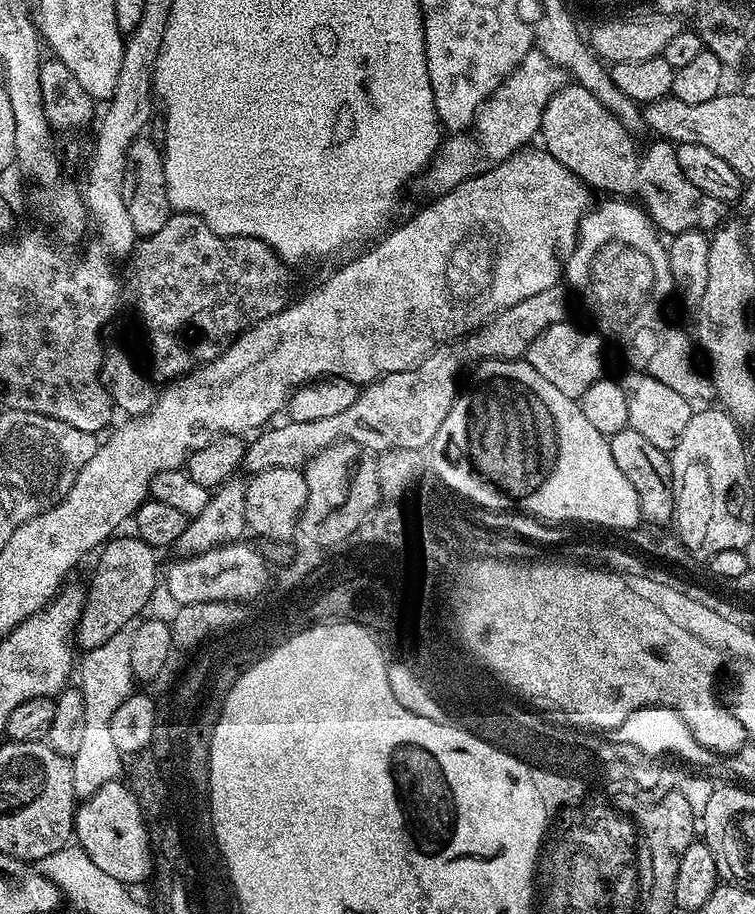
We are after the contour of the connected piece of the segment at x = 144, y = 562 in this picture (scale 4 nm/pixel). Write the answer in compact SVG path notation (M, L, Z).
M135 534L119 536L109 539L99 549L100 565L92 576L92 589L87 589L84 613L74 632L74 640L79 647L81 644L84 648L100 648L107 640L114 639L141 615L140 611L144 612L149 607L151 594L157 588L157 549L151 548Z

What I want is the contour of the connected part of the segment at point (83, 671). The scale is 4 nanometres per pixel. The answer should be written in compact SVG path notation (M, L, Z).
M92 660L89 664L79 665L78 687L84 695L86 702L86 727L82 737L82 747L78 754L71 757L72 769L74 770L74 790L77 797L87 798L93 796L103 784L111 780L120 780L125 771L126 764L118 746L114 746L114 737L110 734L110 718L117 706L115 699L108 697L108 680L104 677L104 668L98 661Z

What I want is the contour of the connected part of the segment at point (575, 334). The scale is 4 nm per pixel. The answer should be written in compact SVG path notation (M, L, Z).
M572 322L555 324L550 326L529 346L526 359L550 386L555 386L557 390L562 390L571 400L579 401L590 386L594 386L596 380L601 379L604 364L600 361L600 344L602 340L595 331L583 332L580 328L575 328Z

